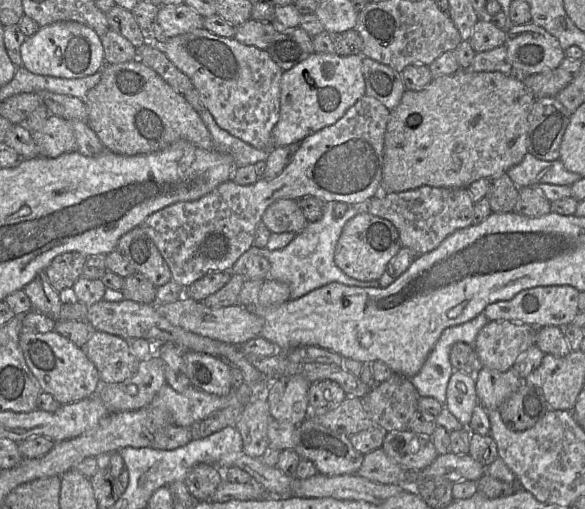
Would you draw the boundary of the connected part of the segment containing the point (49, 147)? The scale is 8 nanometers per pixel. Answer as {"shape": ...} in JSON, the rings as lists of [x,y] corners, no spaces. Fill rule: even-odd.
{"shape":[[[50,115],[44,125],[33,132],[33,137],[39,156],[57,158],[76,150],[76,138],[70,122],[55,115]]]}

